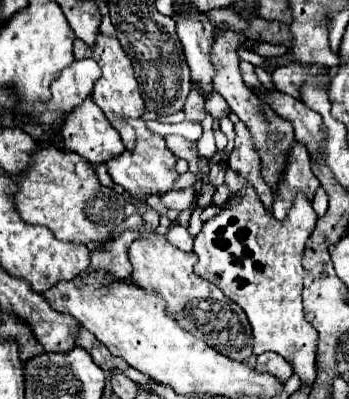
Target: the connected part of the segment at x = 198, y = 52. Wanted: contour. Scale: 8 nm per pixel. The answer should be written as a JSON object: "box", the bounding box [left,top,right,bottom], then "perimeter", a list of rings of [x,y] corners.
{"box":[176,16,216,98],"perimeter":[[[176,16],[176,28],[184,58],[190,66],[190,80],[198,86],[200,94],[208,98],[214,92],[212,78],[216,76],[216,68],[210,60],[216,28],[206,16],[200,20],[192,20],[192,16]]]}

